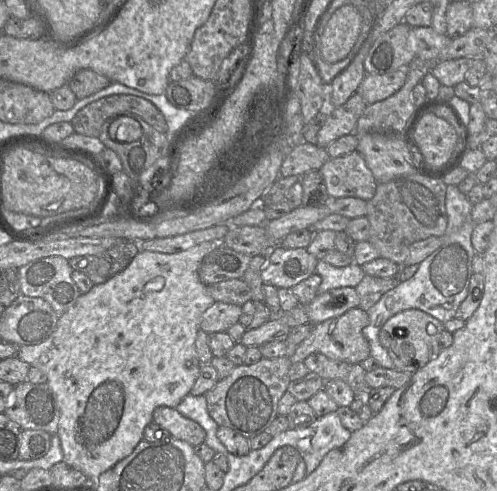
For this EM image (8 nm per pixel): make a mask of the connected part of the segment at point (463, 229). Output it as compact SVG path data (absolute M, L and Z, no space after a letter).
M447 185L445 206L447 228L443 235L443 243L418 265L416 273L410 279L401 281L387 291L367 311L369 324L363 329L363 335L369 343L370 356L377 360L380 367L395 369L387 350L379 341L380 330L390 317L401 311L415 308L445 323L455 318L456 311L467 296L473 274L473 259L478 254L471 243L471 235L477 224L471 217L473 205L456 185Z

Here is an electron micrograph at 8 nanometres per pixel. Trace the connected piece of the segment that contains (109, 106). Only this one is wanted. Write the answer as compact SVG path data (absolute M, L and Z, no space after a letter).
M129 94L110 95L91 102L77 112L71 125L76 133L99 138L105 120L124 112L139 115L161 133L168 132L164 115L152 102Z

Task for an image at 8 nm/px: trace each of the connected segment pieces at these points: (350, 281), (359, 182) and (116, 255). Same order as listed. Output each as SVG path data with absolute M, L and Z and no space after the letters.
M324 259L318 260L316 273L322 278L317 294L342 287L356 288L365 276L362 267L355 262L345 267L335 267L325 262Z
M358 150L330 158L319 171L331 198L355 197L367 202L375 195L378 182Z
M133 241L123 242L107 250L94 254L75 256L68 260L72 270L85 274L93 284L105 283L123 271L138 253Z

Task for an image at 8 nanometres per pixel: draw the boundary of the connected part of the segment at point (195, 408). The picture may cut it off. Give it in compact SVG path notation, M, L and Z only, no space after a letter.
M186 395L177 405L176 409L185 417L199 423L206 432L205 443L215 452L228 455L227 448L217 437L219 428L215 420L210 416L207 409L205 395Z

